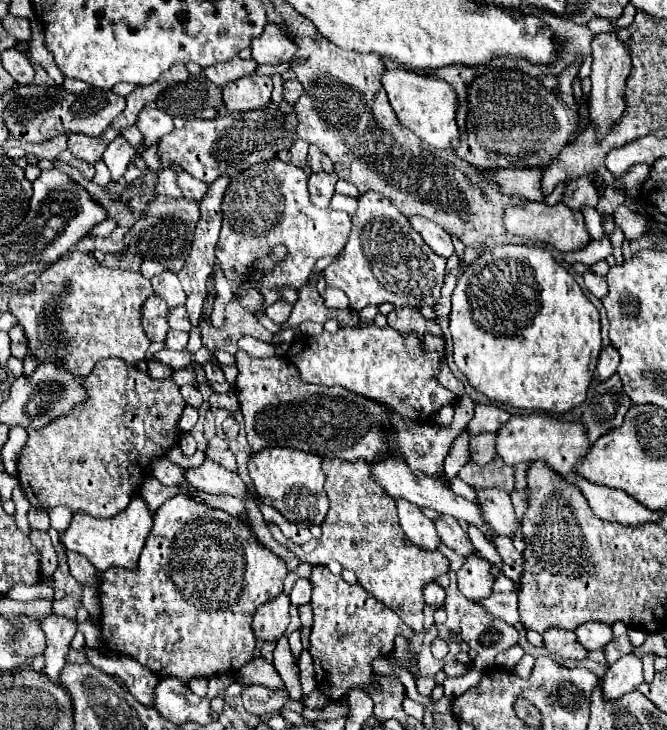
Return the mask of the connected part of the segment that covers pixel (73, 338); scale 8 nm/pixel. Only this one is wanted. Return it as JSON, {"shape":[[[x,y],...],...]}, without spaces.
{"shape":[[[72,251],[68,257],[58,259],[48,269],[40,271],[34,279],[32,291],[10,297],[10,313],[18,319],[18,325],[24,327],[28,339],[28,355],[36,357],[38,363],[62,363],[68,373],[76,379],[84,379],[92,373],[94,365],[106,357],[126,359],[130,365],[144,359],[150,341],[144,333],[142,325],[142,307],[144,303],[156,295],[152,283],[140,273],[132,273],[126,269],[112,269],[98,263],[92,255]]]}

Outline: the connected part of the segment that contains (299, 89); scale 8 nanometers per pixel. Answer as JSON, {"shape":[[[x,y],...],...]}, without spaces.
{"shape":[[[294,79],[294,81],[286,81],[286,83],[284,83],[284,95],[282,95],[282,97],[284,97],[288,103],[294,105],[294,103],[300,99],[302,93],[304,93],[304,87],[302,87],[300,81]]]}

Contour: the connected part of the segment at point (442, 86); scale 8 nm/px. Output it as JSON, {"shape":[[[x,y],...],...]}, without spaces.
{"shape":[[[392,69],[382,75],[382,85],[388,93],[390,105],[396,111],[398,121],[418,135],[422,141],[436,149],[452,149],[460,139],[460,129],[456,123],[456,103],[458,95],[452,85],[434,75],[414,73],[408,69]]]}

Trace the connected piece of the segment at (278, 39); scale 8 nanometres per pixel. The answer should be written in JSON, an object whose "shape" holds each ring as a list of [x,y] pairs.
{"shape":[[[268,23],[264,33],[252,39],[252,57],[256,63],[286,63],[296,55],[296,45],[286,29],[278,23]]]}

